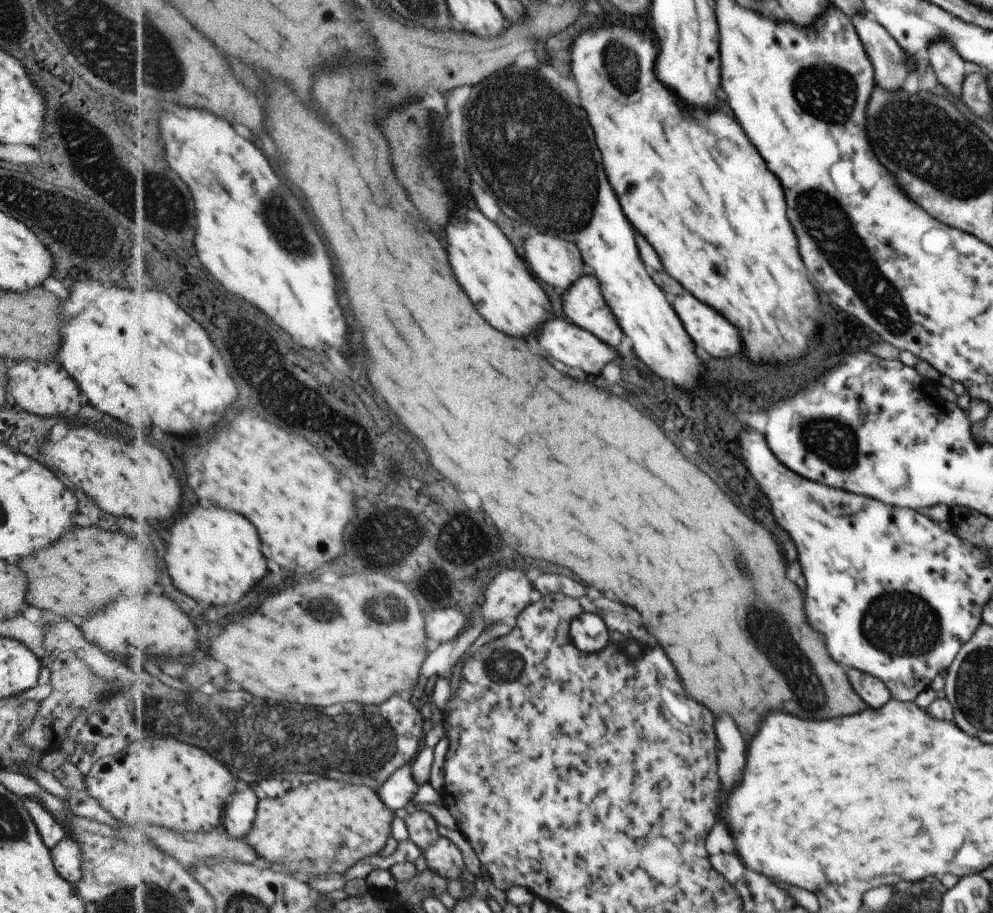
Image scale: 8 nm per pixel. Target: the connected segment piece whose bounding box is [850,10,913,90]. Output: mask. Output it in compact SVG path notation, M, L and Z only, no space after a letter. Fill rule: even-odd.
M861 10L855 17L850 17L852 24L867 56L874 66L875 84L883 90L897 90L913 70L907 62L904 50L878 25L868 12Z

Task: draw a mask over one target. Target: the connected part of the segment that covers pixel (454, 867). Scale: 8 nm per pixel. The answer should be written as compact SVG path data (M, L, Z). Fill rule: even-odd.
M441 837L439 842L436 842L430 849L425 851L425 859L429 870L438 873L447 880L457 880L461 878L463 872L465 872L465 868L469 868L469 866L465 865L465 857L461 850L459 850L457 844L446 837Z

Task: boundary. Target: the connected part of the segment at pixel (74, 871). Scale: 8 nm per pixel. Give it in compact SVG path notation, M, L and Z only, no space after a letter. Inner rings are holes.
M75 838L61 839L50 850L53 860L53 868L59 876L63 876L67 882L75 884L81 876L80 858L81 851Z

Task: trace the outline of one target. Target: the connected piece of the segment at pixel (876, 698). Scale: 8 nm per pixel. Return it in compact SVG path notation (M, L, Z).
M845 668L845 672L854 691L862 697L869 708L879 708L891 699L888 688L878 678L852 668Z

